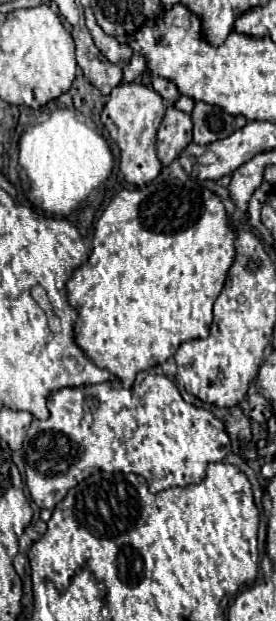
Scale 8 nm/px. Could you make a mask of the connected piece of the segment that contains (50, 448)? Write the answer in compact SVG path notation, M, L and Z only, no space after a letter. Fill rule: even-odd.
M139 372L131 390L125 390L119 380L79 388L61 388L49 396L47 408L49 418L33 420L23 444L27 490L33 502L47 510L53 510L75 484L101 470L145 476L149 482L149 492L157 494L171 486L183 488L189 484L199 484L207 464L221 462L231 452L231 442L223 422L211 410L187 404L177 386L161 374Z

